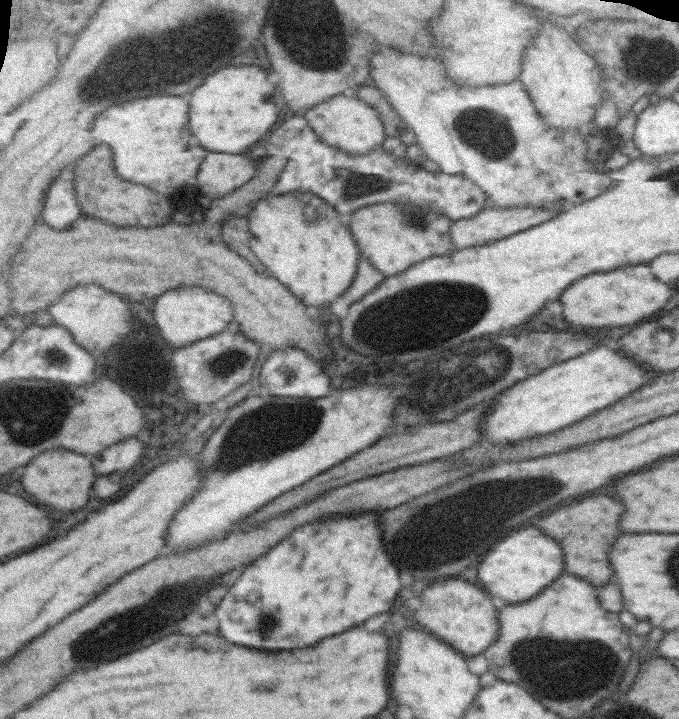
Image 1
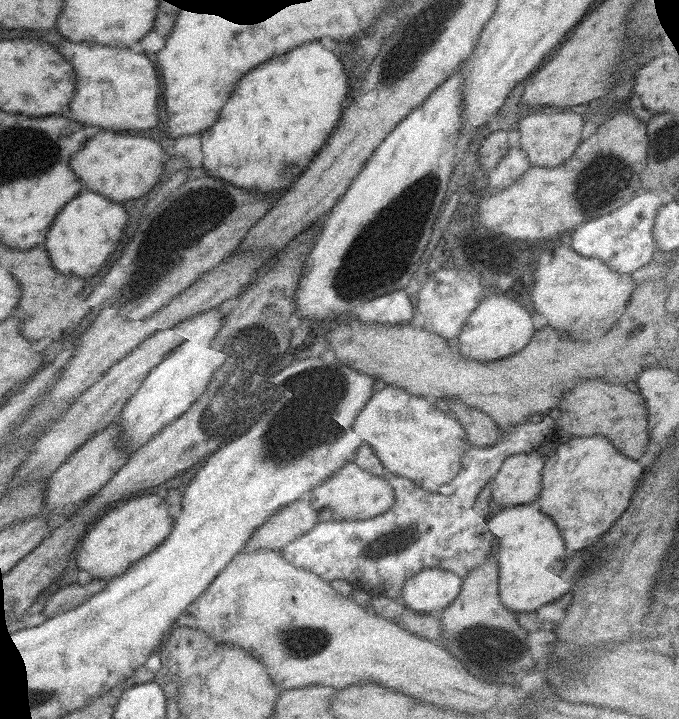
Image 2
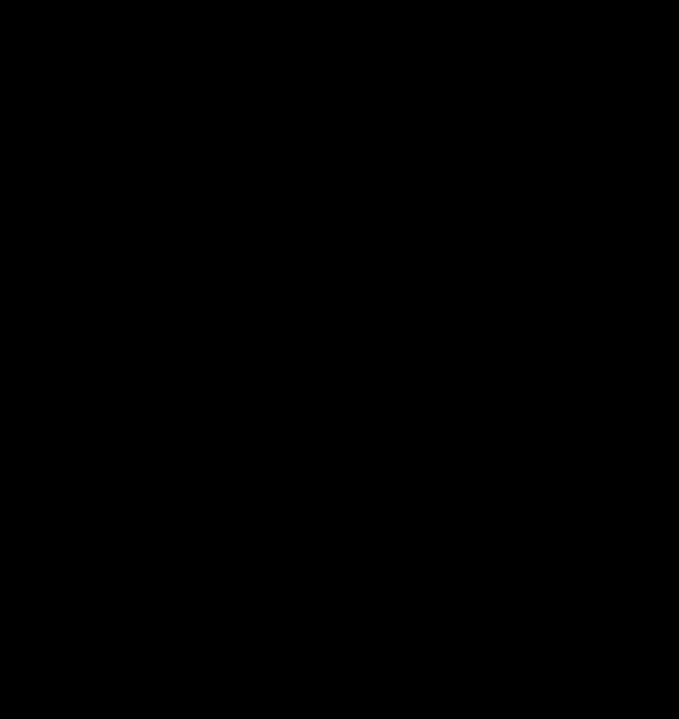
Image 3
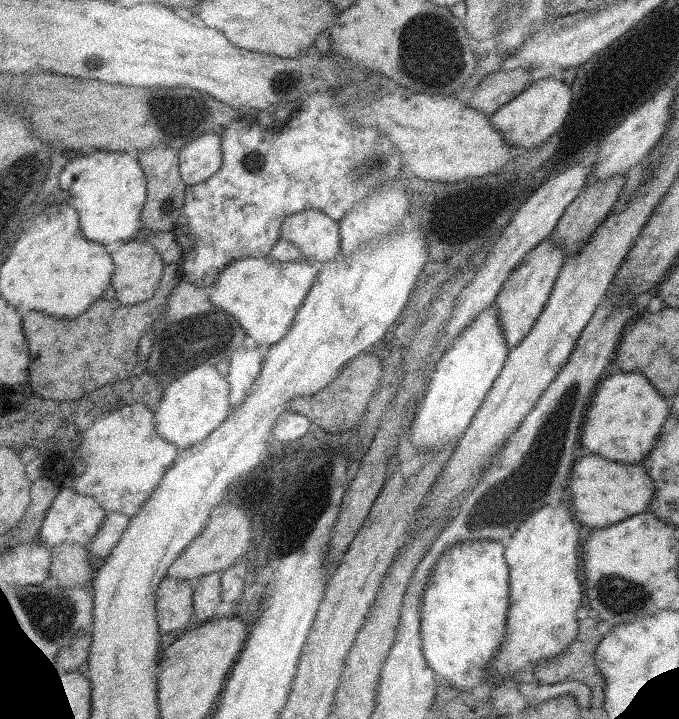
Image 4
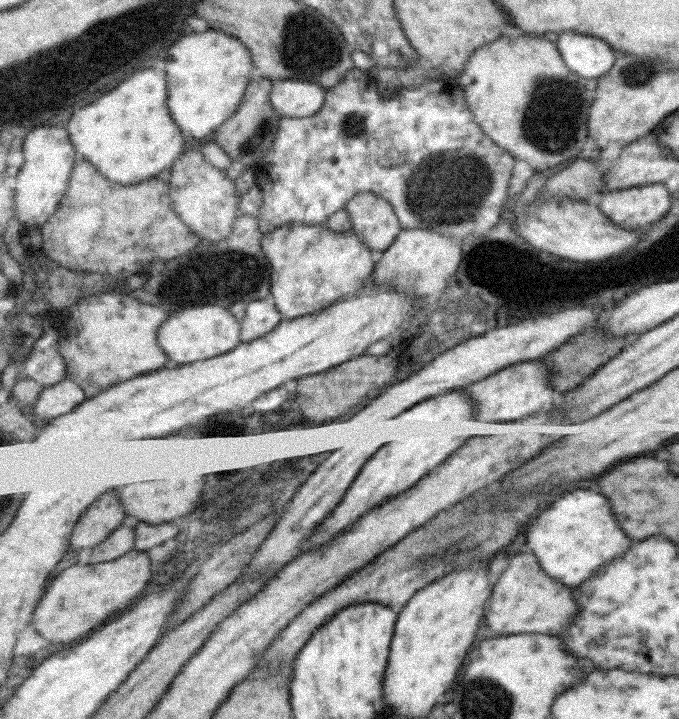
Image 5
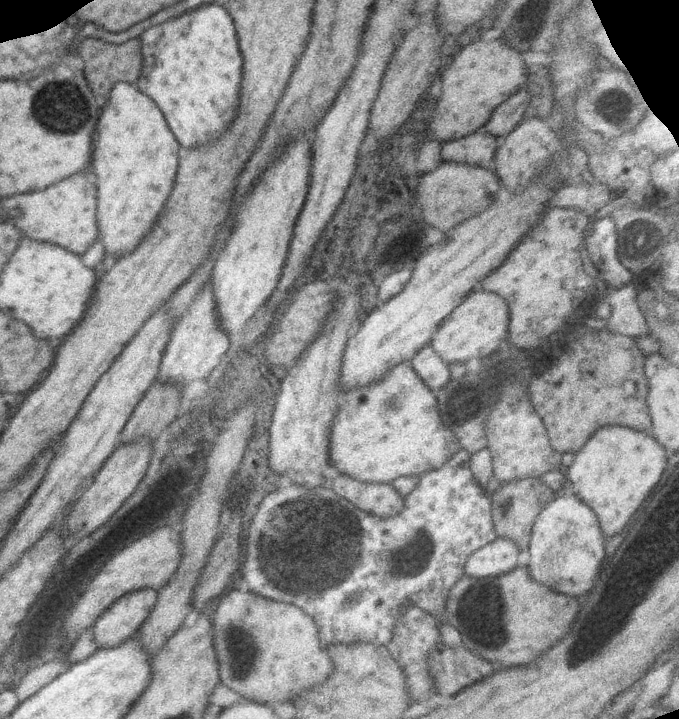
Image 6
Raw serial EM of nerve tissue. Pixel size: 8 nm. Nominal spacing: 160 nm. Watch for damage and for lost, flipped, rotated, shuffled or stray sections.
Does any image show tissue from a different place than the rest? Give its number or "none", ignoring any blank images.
none

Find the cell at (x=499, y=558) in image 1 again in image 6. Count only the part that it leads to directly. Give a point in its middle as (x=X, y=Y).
(x=42, y=286)

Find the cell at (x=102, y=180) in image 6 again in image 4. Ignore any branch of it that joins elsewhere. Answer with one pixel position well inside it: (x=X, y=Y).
(x=544, y=559)

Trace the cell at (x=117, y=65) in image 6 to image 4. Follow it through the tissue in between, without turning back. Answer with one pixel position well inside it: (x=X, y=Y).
(x=579, y=661)

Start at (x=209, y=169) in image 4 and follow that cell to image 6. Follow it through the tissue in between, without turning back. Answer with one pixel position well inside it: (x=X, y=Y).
(x=499, y=555)

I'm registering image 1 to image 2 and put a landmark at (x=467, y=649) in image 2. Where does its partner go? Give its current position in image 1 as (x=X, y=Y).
(x=331, y=49)

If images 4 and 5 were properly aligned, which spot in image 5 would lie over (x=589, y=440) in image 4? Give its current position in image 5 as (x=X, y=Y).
(x=528, y=540)

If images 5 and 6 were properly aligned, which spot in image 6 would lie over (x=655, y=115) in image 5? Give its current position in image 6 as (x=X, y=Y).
(x=136, y=701)

